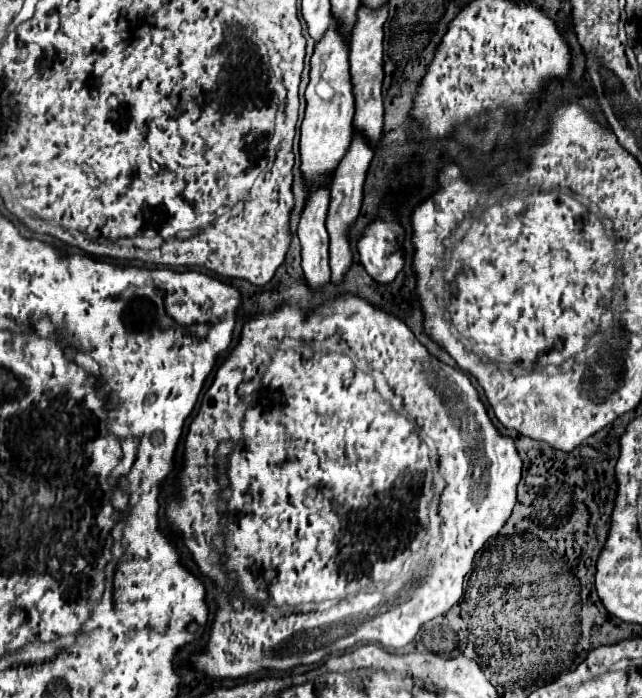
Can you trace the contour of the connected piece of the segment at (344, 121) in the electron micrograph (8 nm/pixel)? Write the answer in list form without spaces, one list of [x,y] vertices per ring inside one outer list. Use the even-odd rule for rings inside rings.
[[[332,21],[324,39],[316,45],[312,55],[310,83],[306,89],[306,117],[302,121],[300,137],[300,173],[304,179],[306,193],[318,191],[330,185],[336,167],[348,153],[348,141],[352,141],[352,117],[354,117],[354,95],[350,83],[350,63],[348,45],[336,33],[336,21]]]

